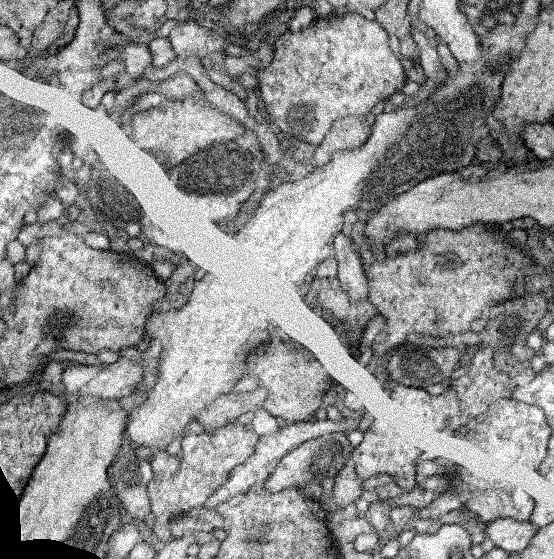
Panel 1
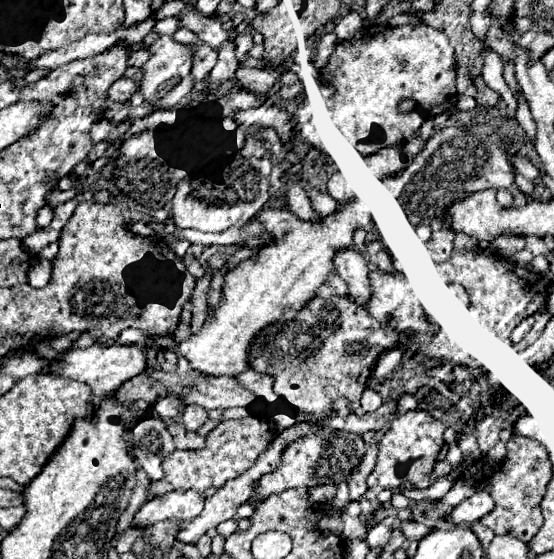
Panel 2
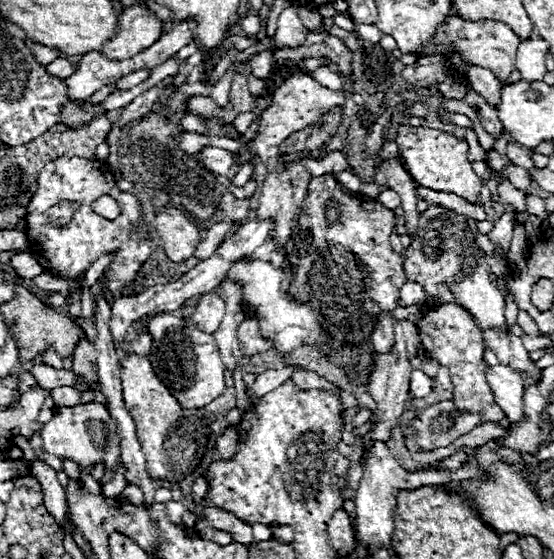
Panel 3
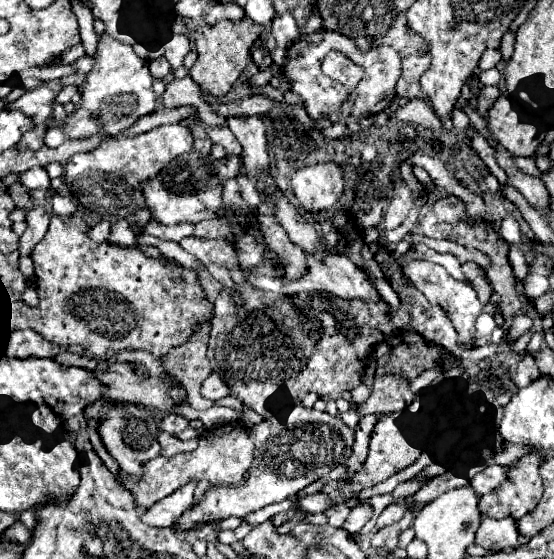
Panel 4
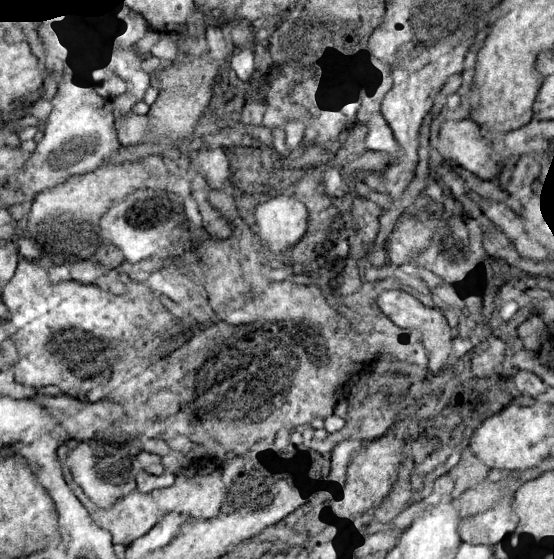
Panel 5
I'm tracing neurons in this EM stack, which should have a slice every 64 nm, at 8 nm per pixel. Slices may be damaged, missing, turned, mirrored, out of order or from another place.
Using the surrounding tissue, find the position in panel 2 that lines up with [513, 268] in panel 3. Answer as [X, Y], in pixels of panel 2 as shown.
[299, 518]

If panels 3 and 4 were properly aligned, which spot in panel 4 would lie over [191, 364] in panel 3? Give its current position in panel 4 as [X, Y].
[191, 195]

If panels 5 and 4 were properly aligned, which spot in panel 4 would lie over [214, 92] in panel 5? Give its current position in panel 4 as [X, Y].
[253, 58]

